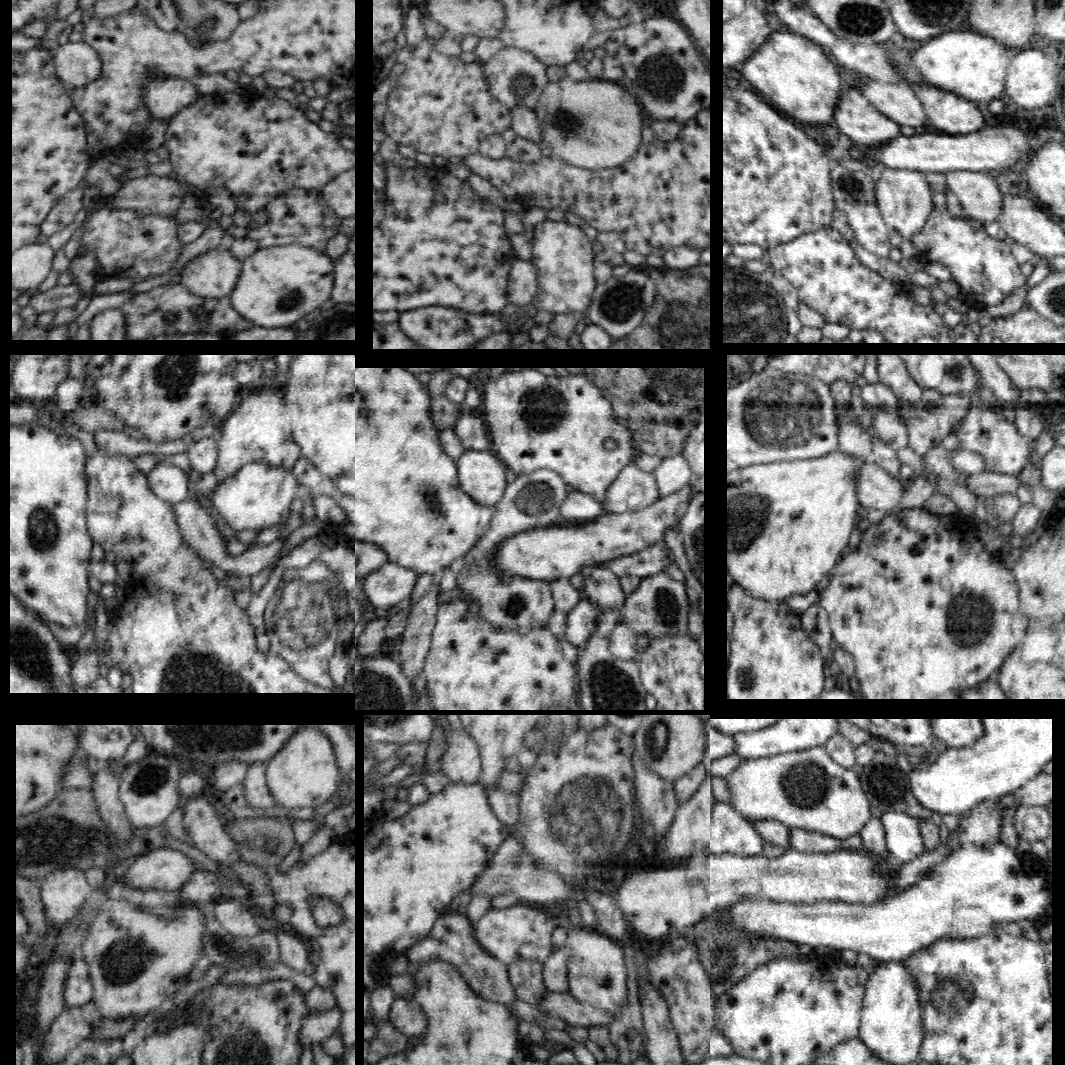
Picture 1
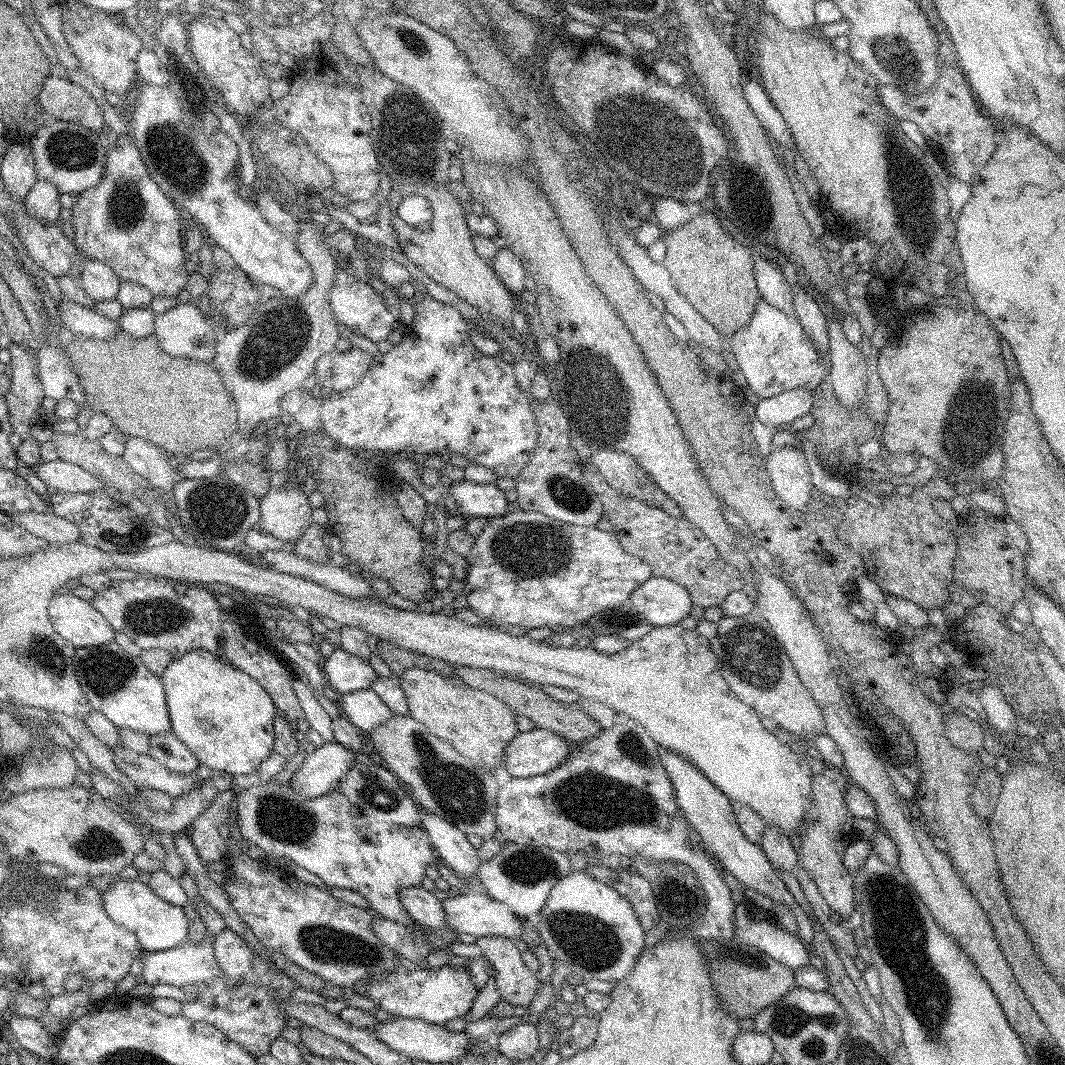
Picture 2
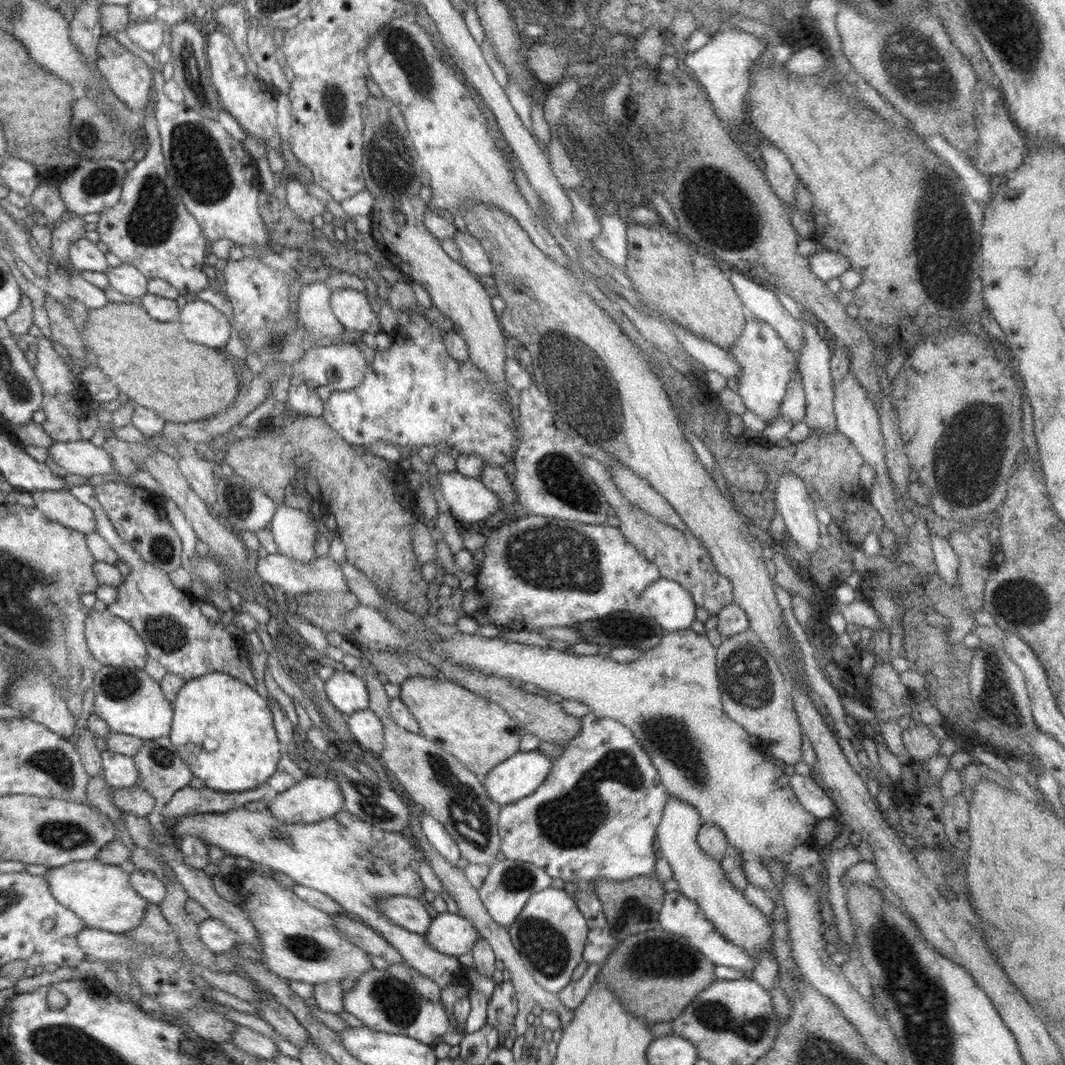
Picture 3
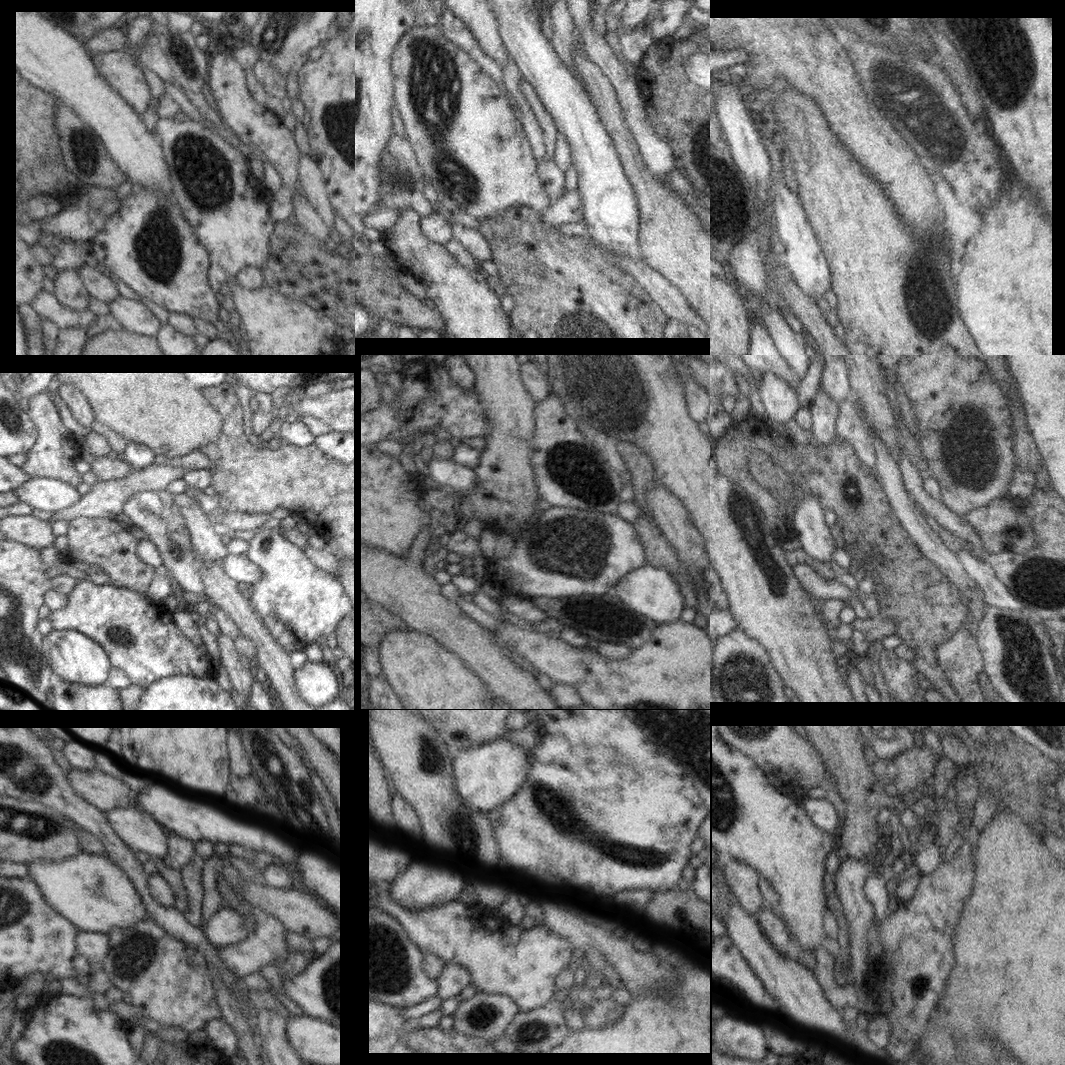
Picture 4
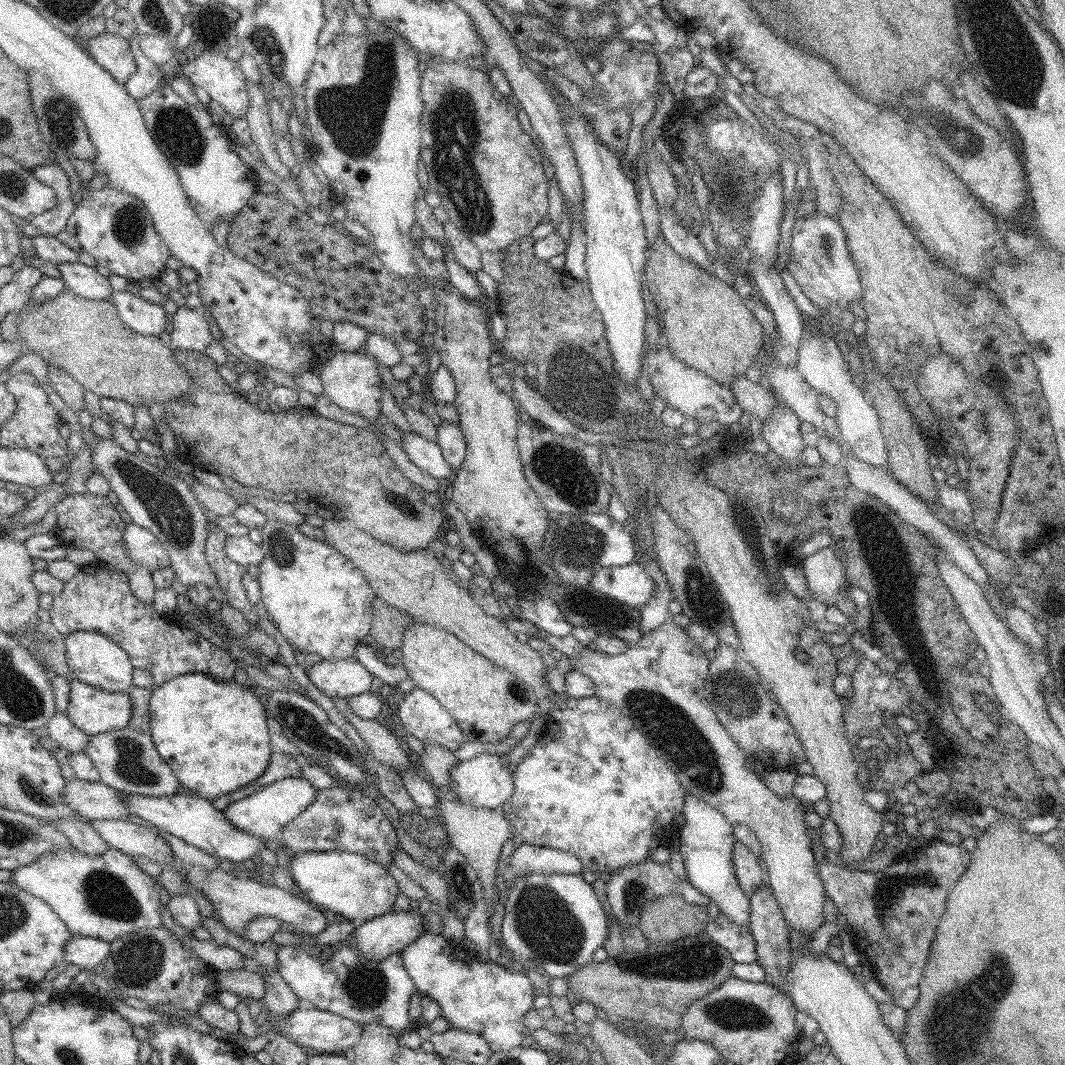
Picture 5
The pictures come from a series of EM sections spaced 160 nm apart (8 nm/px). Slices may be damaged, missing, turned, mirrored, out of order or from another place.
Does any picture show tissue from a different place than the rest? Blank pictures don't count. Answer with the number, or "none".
1

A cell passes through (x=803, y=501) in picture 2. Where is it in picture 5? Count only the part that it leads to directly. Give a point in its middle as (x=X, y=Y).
(x=825, y=577)

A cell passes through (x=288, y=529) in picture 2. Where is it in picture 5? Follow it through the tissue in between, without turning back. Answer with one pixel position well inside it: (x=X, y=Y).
(x=317, y=600)

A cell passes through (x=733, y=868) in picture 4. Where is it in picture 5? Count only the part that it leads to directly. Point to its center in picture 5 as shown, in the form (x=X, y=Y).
(x=748, y=876)

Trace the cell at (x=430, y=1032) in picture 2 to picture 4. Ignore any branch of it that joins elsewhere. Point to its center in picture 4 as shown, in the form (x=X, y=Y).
(x=317, y=1043)

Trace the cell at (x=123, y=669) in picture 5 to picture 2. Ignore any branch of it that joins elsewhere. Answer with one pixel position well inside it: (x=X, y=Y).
(x=77, y=622)

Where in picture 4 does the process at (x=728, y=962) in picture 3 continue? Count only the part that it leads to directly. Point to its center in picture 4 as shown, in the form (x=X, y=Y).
(x=724, y=960)

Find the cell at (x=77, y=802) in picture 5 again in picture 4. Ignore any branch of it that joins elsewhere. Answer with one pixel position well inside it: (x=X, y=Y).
(x=106, y=793)

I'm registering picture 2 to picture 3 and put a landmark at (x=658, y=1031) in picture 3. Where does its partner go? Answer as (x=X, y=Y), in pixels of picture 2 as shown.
(x=726, y=1031)

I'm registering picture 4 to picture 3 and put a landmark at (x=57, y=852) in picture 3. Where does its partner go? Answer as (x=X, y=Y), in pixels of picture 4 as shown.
(x=54, y=853)

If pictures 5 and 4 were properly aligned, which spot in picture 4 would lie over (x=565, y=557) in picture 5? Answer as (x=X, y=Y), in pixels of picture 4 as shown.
(x=571, y=557)

